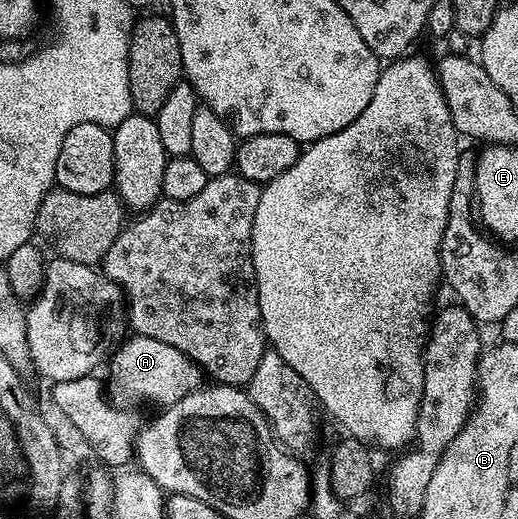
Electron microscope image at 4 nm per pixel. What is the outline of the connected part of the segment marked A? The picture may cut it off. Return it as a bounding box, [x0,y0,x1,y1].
[105,334,203,410]

